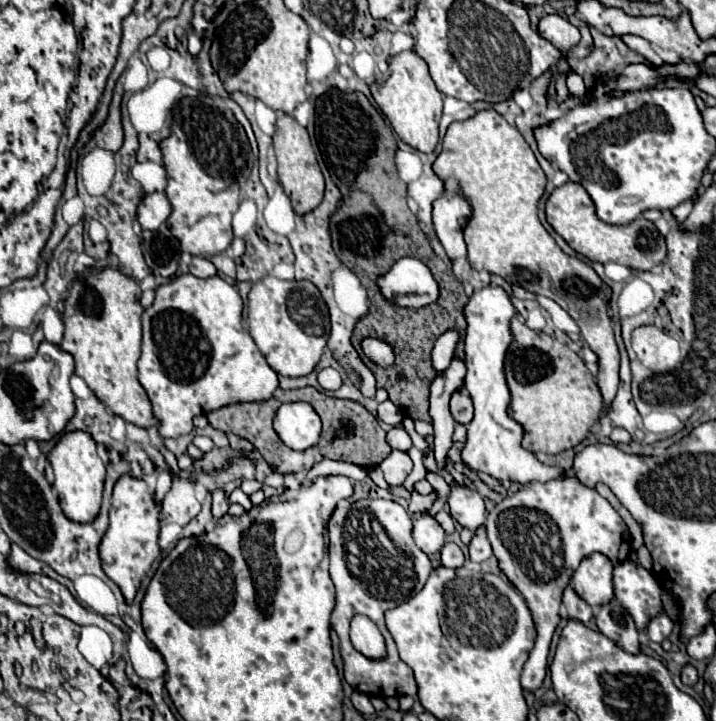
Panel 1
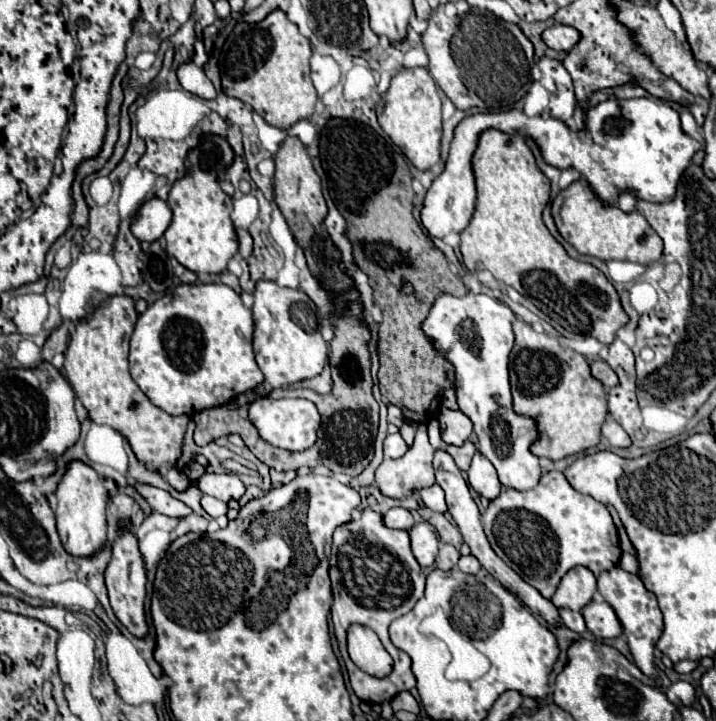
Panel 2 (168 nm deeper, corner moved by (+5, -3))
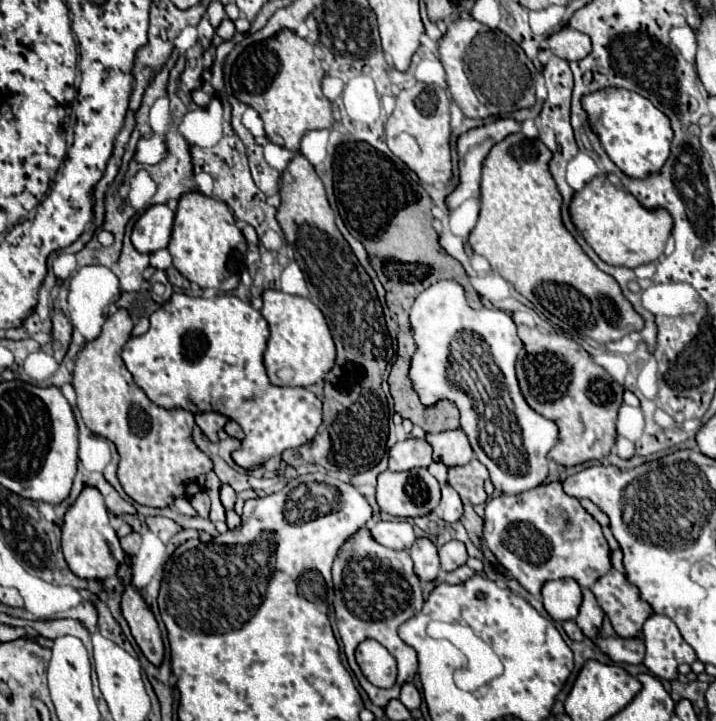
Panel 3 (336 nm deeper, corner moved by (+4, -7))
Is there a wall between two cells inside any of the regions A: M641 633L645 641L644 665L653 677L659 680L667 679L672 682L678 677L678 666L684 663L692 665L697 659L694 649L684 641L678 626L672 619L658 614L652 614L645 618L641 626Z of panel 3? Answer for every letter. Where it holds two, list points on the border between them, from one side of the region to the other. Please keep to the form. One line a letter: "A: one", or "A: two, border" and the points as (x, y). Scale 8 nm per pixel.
A: one

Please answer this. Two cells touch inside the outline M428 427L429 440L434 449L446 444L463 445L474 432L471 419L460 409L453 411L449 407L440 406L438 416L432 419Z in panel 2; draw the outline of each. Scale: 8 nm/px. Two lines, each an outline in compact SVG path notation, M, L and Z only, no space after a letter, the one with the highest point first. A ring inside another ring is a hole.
M440 406L436 418L439 420L441 437L445 445L463 445L474 432L473 422L460 409L453 411L449 407Z
M437 418L432 419L429 424L426 424L426 427L428 427L431 446L434 449L444 447L445 444L442 441L439 420Z

